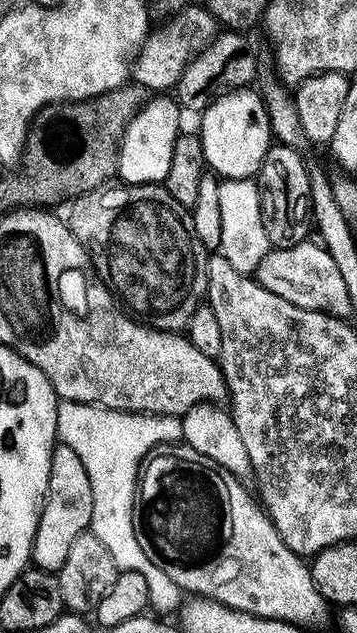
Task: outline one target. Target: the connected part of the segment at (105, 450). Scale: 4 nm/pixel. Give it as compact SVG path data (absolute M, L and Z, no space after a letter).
M62 400L59 401L56 412L56 428L58 429L57 441L63 446L72 448L72 452L76 452L76 456L80 456L80 461L84 463L84 468L88 471L88 480L92 480L90 530L112 552L112 560L118 565L119 571L131 570L144 576L148 584L149 605L153 609L158 609L159 615L166 616L169 610L177 608L178 601L180 601L180 606L184 598L184 591L175 582L168 580L168 576L164 576L164 572L160 572L160 568L156 568L156 564L152 564L152 560L148 560L148 552L144 552L144 548L140 548L134 531L134 508L138 492L138 479L146 459L155 450L165 447L167 444L182 442L181 421L174 416L130 414L126 410L106 410L102 406L89 406L87 402Z

